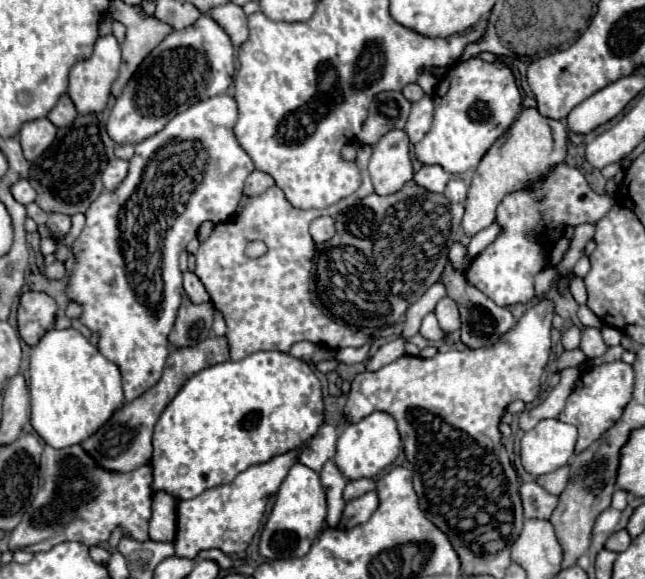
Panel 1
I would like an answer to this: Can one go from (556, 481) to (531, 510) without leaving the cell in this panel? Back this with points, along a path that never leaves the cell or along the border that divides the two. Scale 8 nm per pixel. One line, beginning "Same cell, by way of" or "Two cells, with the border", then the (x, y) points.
Two cells, with the border (535, 482), (538, 483), (538, 485), (541, 485), (548, 493), (558, 496)

